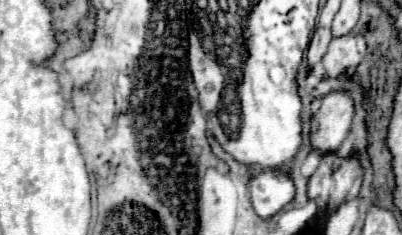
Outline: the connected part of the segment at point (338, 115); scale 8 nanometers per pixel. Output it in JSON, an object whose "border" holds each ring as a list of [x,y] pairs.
{"border":[[[346,90],[332,92],[324,96],[318,112],[312,118],[312,148],[318,148],[320,152],[336,152],[354,118],[354,100]]]}

